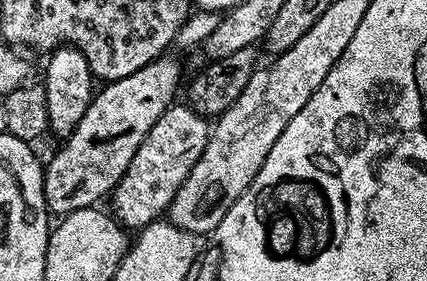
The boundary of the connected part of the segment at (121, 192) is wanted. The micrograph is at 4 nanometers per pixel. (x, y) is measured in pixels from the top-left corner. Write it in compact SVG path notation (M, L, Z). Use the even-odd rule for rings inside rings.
M184 102L173 103L162 118L154 122L150 134L146 134L142 146L138 146L138 154L130 158L126 174L122 174L110 197L111 211L125 229L139 230L167 213L174 194L178 194L182 182L186 182L194 162L202 158L209 131L209 121Z

